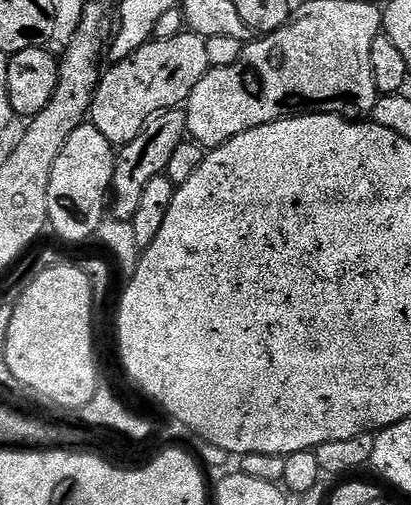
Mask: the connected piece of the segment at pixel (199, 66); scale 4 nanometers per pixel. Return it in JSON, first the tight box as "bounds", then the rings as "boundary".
{"bounds":[89,33,211,148],"boundary":[[[184,33],[168,39],[152,38],[151,42],[134,51],[129,57],[112,62],[112,67],[108,71],[106,68],[100,74],[89,112],[90,126],[96,127],[112,145],[120,148],[133,141],[133,137],[141,133],[141,129],[154,115],[182,108],[193,93],[193,85],[197,85],[205,72],[211,70],[206,44],[207,40],[203,36],[194,33]]]}

